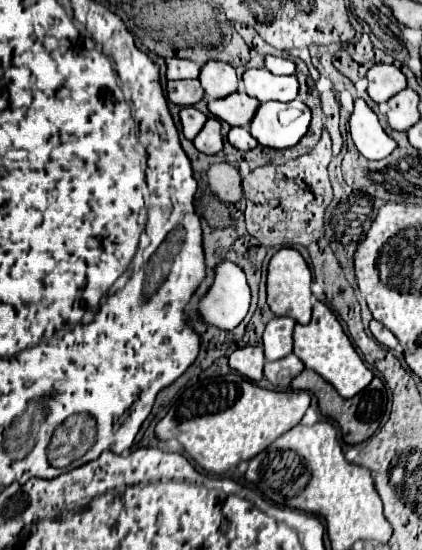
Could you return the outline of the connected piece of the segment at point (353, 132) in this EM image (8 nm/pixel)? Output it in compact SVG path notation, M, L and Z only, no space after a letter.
M364 100L354 102L354 112L350 116L350 136L358 152L368 160L382 160L394 152L398 146L380 126L378 116L368 108Z

